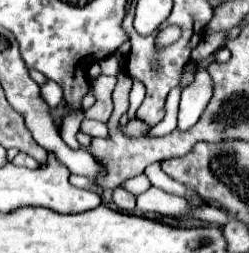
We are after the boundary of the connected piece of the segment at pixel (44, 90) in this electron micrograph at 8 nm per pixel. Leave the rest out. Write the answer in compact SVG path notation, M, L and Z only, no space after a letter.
M48 81L46 85L42 85L42 87L40 87L40 95L42 95L44 103L48 103L50 109L58 107L60 101L62 101L62 89L60 89L60 85L54 83L54 81Z

